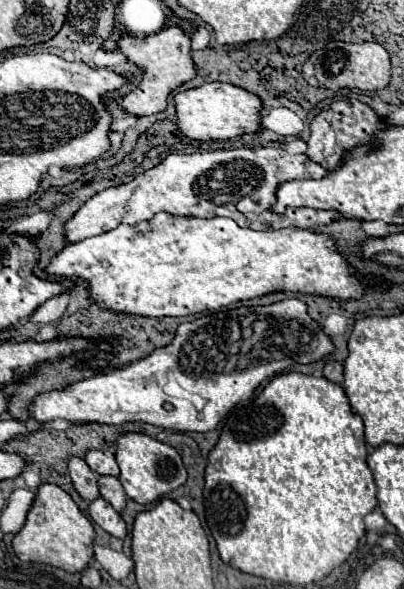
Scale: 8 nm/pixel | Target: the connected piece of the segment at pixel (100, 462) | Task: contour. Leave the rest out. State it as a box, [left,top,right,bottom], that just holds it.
[84,449,120,475]

